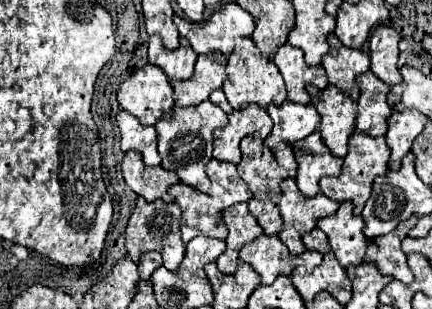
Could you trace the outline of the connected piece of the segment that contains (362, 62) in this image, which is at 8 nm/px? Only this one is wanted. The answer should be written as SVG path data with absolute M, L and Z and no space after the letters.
M335 34L329 36L329 52L323 56L321 66L329 76L329 84L337 86L345 96L357 100L357 76L369 70L369 56L361 50L343 46Z

